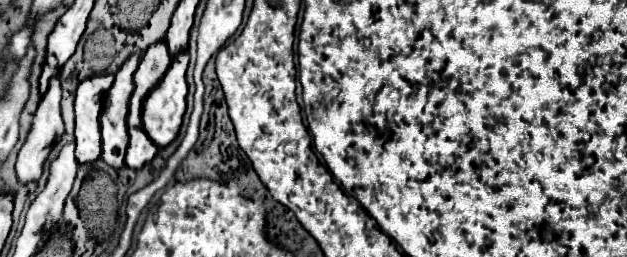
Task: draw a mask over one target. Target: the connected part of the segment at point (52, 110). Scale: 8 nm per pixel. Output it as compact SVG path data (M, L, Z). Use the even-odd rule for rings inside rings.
M52 76L48 82L48 90L42 96L32 118L32 126L28 130L30 136L18 152L16 172L20 182L36 182L42 176L42 164L48 158L54 140L64 134L64 122L60 116L60 94L60 80L58 76Z

